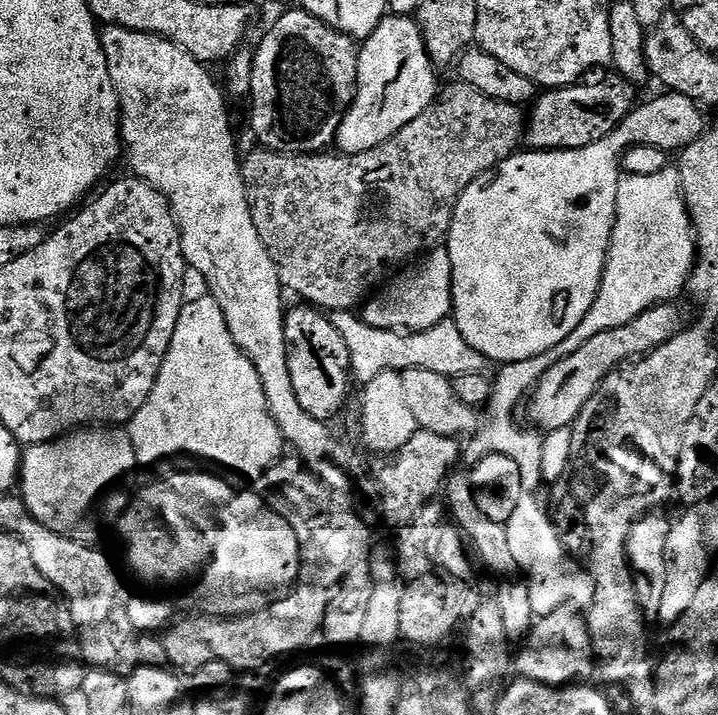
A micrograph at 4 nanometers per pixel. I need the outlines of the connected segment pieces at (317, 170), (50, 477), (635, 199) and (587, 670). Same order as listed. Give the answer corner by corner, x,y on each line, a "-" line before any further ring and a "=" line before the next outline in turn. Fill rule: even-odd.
453,82
449,88
441,87
439,89
436,101
430,106
426,106
426,110
422,110
422,114
418,114
418,118
414,118
414,122
402,126
402,130
398,130
398,134
394,134
386,142
374,146
374,150
366,150
353,156
347,154
335,154
336,156
289,154
259,150
260,152
252,152
248,157
246,155
243,157
240,173
244,179
244,189
248,195
250,214
254,218
258,238
262,238
262,246
266,246
266,250
278,270
281,285
291,295
293,292
294,295
304,299
301,301
321,310
329,310
331,313
350,312
359,309
365,297
373,290
379,289
389,279
388,272
395,273
401,266
409,263
407,260
411,256
418,255
417,257
419,257
425,250
437,247
447,237
454,218
454,210
458,206
458,198
464,193
466,186
470,186
470,182
477,180
482,173
489,172
491,168
499,166
506,158
515,156
525,136
526,112
521,105
498,102
498,98
489,98
487,94
482,94
482,90
474,90
474,86
=
88,426
75,429
50,443
30,444
23,449
18,492
36,520
48,529
84,543
93,543
108,518
116,517
126,506
126,478
137,469
133,440
118,426
=
669,166
663,168
661,172
646,174
645,176
621,175
618,182
618,198
616,199
616,221
612,231
612,241
608,247
608,261
604,267
604,277
600,283
600,289
594,298
594,304
590,306
590,310
586,314
586,318
582,318
582,322
578,322
578,326
574,326
574,330
570,330
570,334
566,334
566,338
562,338
562,342
558,342
558,346
554,346
546,354
526,358
526,362
510,362
499,369
500,373
495,373
492,393
486,405
488,413
483,413
480,427
467,441
466,452
467,455
469,452
472,458
491,456
492,453
497,452
503,456
512,456
514,462
518,462
518,470
522,474
522,486
525,491
520,499
520,508
514,510
514,514
508,519
506,525
510,534
510,551
513,552
514,558
518,558
521,573
529,574
528,572
532,572
536,568
537,574
542,579
556,584
556,588
560,592
574,591
576,576
564,565
564,560
566,561
564,545
560,543
560,537
554,531
553,521
546,513
545,501
543,504
539,494
532,492
539,484
542,484
540,455
544,445
544,436
535,427
532,429
520,424
519,418
516,417
516,411
519,408
521,411
522,401
535,388
542,378
542,374
546,374
550,365
558,362
564,356
574,354
574,350
578,350
587,340
594,338
594,334
602,334
602,330
614,330
618,326
626,326
626,322
630,322
635,316
654,307
655,304
675,301
676,295
685,291
688,275
691,274
692,265
695,262
696,238
692,230
692,220
688,217
688,211
684,205
679,171
675,167
=
552,612
533,623
526,639
519,645
514,656
514,672
517,677
532,679
534,682
567,686
577,682
591,681
594,676
592,639
588,633
588,621
576,612

